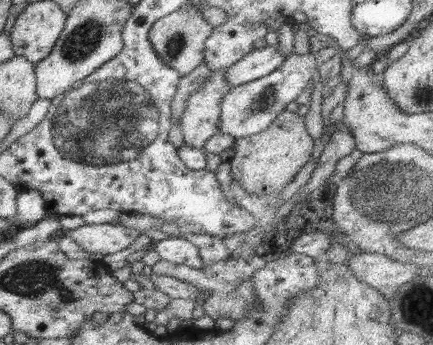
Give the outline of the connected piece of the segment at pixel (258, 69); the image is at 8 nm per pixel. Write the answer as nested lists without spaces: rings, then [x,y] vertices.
[[[278,45],[254,48],[233,66],[230,66],[224,75],[228,84],[233,87],[247,84],[277,70],[285,58],[287,56],[281,54]]]

